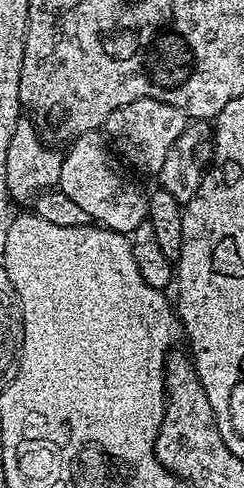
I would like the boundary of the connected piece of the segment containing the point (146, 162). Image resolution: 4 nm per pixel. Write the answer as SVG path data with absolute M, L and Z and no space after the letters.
M143 98L110 112L110 116L104 121L102 130L118 154L118 149L120 149L121 159L124 157L134 169L141 170L144 174L156 176L159 175L162 164L166 164L166 152L170 152L174 140L182 136L189 121L188 115L174 108L174 104L166 104L162 100L153 98Z

